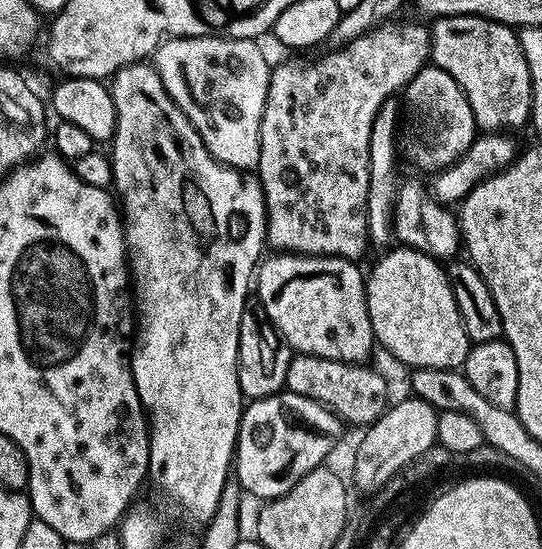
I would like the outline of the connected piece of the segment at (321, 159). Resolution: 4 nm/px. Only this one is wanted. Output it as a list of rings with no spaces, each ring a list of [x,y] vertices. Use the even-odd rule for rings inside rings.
[[[386,22],[372,28],[367,34],[347,42],[341,48],[326,51],[326,56],[318,60],[285,60],[269,73],[269,89],[265,99],[265,109],[261,119],[261,141],[259,142],[259,162],[255,175],[261,181],[265,195],[265,238],[268,247],[278,253],[296,252],[299,256],[338,256],[344,260],[360,261],[365,248],[370,247],[369,227],[367,226],[367,194],[369,193],[369,147],[371,146],[371,122],[379,106],[388,96],[400,93],[410,80],[415,78],[418,70],[430,63],[429,34],[430,29],[421,24],[397,24]]]

